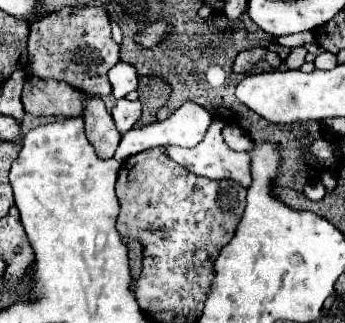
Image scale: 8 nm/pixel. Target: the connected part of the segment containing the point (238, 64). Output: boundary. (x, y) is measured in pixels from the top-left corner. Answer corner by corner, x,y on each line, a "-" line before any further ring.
256,48
256,50
248,50
242,52
236,62
234,62
234,72
236,74
260,74
260,72
272,72
280,66
280,58
278,54
266,52
264,48

